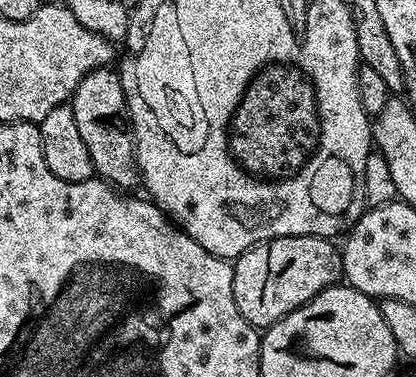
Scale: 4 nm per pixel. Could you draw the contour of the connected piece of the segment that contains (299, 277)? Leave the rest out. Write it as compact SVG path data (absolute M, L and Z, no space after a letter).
M290 235L268 239L244 251L234 260L231 272L239 316L256 329L266 329L302 303L309 302L319 291L332 286L343 270L340 252L333 244L315 235Z

